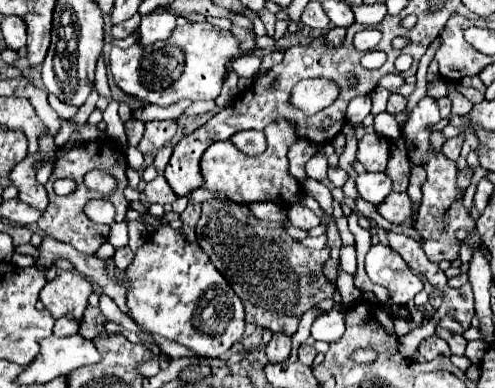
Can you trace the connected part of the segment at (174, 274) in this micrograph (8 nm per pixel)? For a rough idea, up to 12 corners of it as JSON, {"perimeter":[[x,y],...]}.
{"perimeter":[[169,225],[129,269],[131,319],[219,357],[245,309],[197,243]]}

